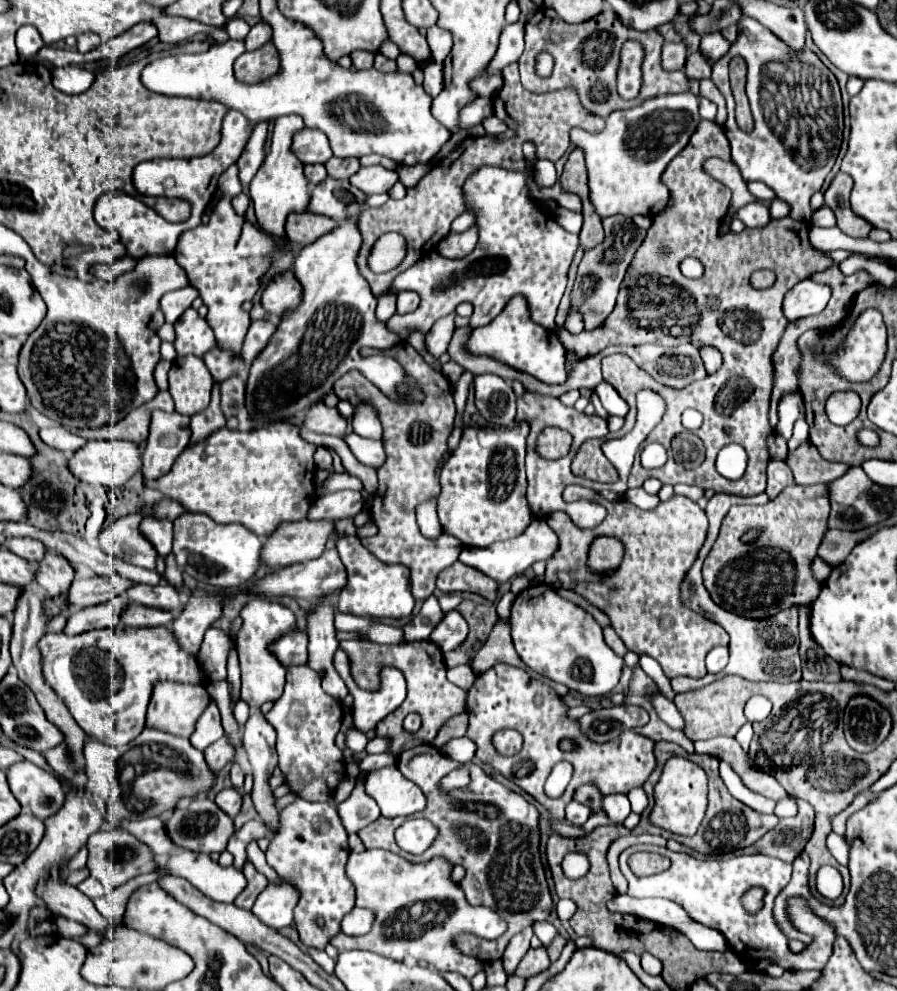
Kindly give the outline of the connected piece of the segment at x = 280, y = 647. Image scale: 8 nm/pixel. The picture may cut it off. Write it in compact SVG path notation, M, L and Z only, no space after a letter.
M296 630L296 632L280 638L280 642L276 642L272 646L272 652L274 652L274 656L278 656L278 660L282 660L282 664L286 668L290 668L290 666L298 666L298 664L308 662L306 646L308 646L306 630Z

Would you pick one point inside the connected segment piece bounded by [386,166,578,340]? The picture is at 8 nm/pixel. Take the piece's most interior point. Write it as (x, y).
(521, 250)

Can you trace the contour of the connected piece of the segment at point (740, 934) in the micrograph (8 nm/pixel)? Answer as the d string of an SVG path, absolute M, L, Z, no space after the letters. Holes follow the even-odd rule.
M630 846L620 854L620 870L628 880L628 896L634 896L634 898L660 896L660 898L668 898L668 900L684 906L684 910L688 912L688 916L692 920L722 932L726 936L730 948L734 950L734 954L740 960L770 958L770 960L778 962L784 970L822 970L832 954L833 944L837 938L834 928L830 924L822 922L818 916L814 916L802 898L790 898L788 910L790 910L794 926L800 932L812 934L814 940L800 954L792 954L788 950L786 936L780 930L778 922L774 920L772 910L774 910L774 898L790 882L792 866L778 858L764 856L764 854L736 856L734 853L728 853L725 854L725 860L721 857L717 857L717 860L712 858L696 860L688 854L678 854L668 848L660 848L660 846L644 846L644 848ZM640 850L664 854L666 858L670 858L670 868L660 874L652 874L652 876L644 876L644 878L632 874L626 860L632 852L640 852ZM752 886L762 886L766 890L766 896L764 896L764 908L750 916L744 912L744 908L740 904L740 896Z

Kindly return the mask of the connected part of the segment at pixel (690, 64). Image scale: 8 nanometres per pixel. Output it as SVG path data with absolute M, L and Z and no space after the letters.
M694 52L694 54L690 54L690 56L686 58L684 72L686 72L688 80L708 78L708 76L710 76L710 62L708 62L700 52Z

